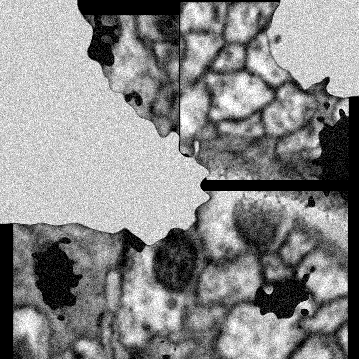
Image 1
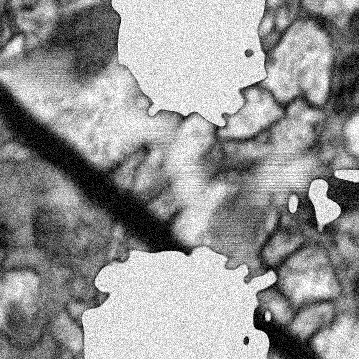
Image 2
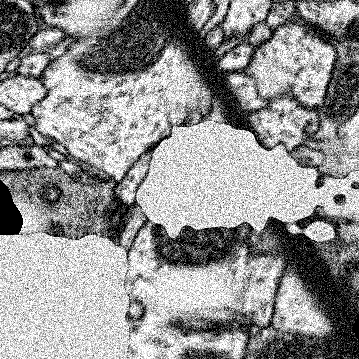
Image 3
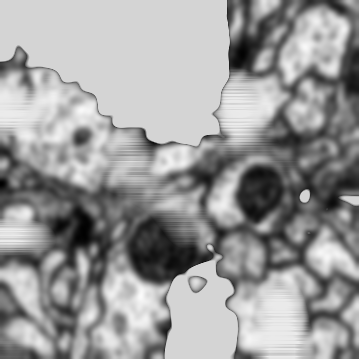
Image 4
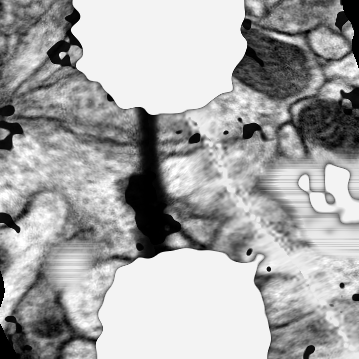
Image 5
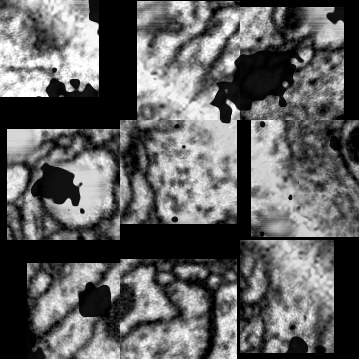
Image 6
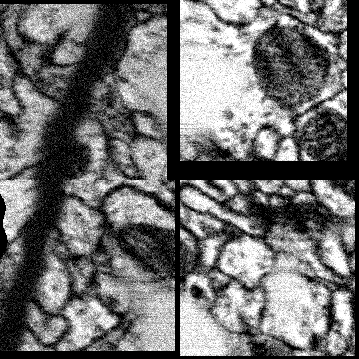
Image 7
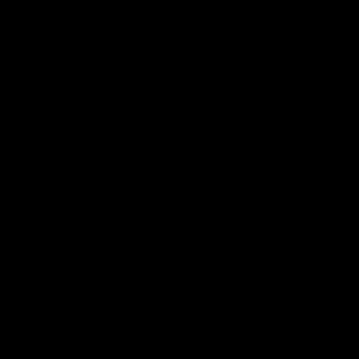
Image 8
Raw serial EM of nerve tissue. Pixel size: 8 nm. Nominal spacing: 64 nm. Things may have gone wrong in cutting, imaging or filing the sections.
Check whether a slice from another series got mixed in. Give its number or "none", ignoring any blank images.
6

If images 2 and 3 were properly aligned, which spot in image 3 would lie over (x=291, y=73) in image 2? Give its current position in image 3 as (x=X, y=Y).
(x=281, y=71)

